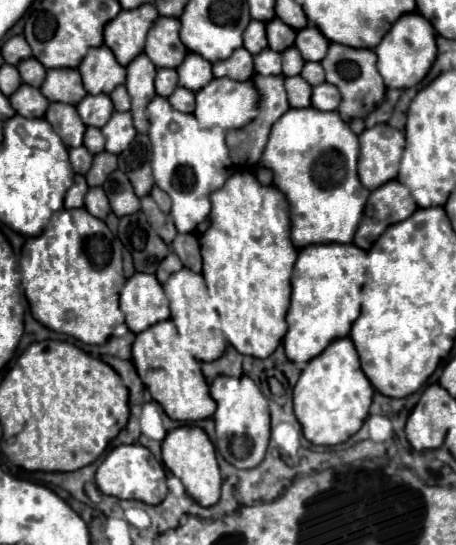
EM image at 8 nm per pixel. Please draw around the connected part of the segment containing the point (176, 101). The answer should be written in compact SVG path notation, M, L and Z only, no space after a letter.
M178 86L174 90L174 94L168 96L168 102L178 112L186 112L186 114L194 112L194 92L192 90L186 90L182 86Z

